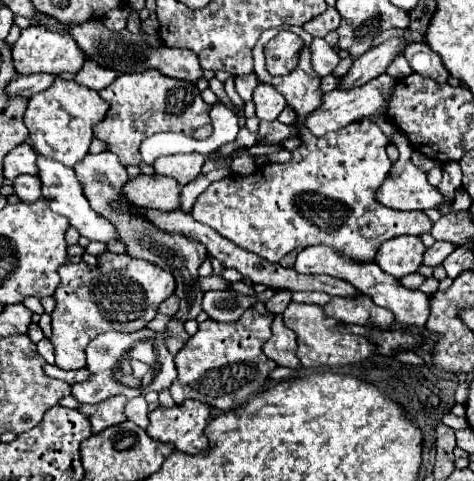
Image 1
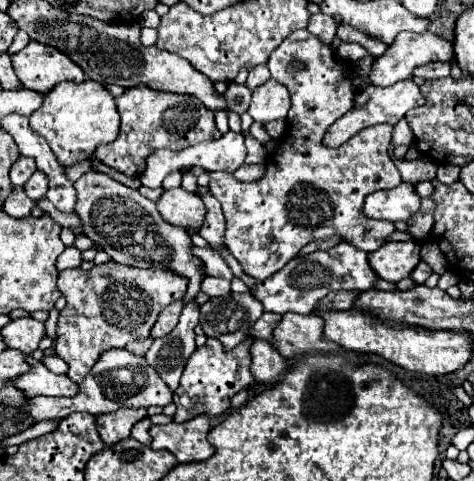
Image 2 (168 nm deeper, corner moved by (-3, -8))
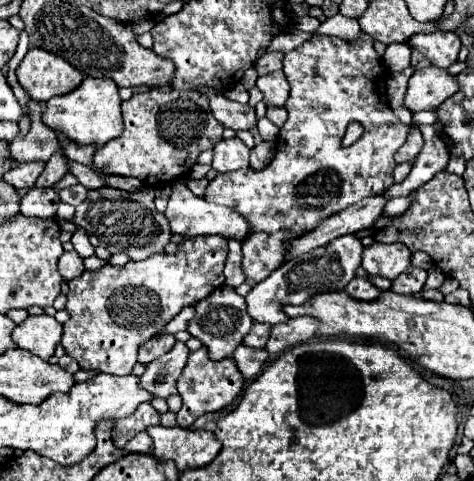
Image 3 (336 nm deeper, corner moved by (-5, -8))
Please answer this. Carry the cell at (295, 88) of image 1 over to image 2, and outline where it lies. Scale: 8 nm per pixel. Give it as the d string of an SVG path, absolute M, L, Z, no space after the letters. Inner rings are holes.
M307 30L291 32L269 56L271 78L291 92L289 140L279 140L281 148L267 156L265 174L255 182L239 182L229 172L209 174L209 190L221 202L227 220L225 244L243 272L255 280L279 272L311 240L341 236L355 248L373 252L395 232L391 222L371 220L361 214L367 194L401 184L401 174L389 156L393 126L367 127L341 148L321 144L327 128L355 106L355 72L338 67L336 61L331 44L321 42ZM293 62L299 62L299 68Z

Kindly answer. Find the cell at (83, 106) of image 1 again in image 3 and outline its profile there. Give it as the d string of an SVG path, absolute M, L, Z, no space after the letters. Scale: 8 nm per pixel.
M85 78L75 90L65 96L55 96L45 102L43 124L51 130L63 134L77 146L93 144L103 146L109 140L115 140L123 132L123 116L121 116L121 98L117 94L117 86L107 78Z

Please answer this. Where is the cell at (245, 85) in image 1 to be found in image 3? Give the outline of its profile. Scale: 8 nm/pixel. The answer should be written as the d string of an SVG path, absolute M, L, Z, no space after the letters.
M265 54L265 56L261 56L261 58L257 60L255 70L257 70L259 76L271 74L271 72L283 68L283 62L281 62L281 60L283 60L283 54Z

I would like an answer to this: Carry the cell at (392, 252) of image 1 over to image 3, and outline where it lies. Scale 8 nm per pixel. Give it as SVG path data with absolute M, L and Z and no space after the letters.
M375 242L365 248L361 266L371 276L395 280L401 272L405 272L409 268L409 264L411 264L411 250L405 244L401 244L401 242L393 242L393 244Z

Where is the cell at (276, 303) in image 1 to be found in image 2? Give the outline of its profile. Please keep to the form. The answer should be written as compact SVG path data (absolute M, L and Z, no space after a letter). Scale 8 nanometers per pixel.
M265 312L265 314L257 320L257 324L253 324L253 328L249 330L249 336L253 336L253 338L263 338L263 340L271 340L273 328L279 324L279 320L281 320L281 316L271 314L271 312Z

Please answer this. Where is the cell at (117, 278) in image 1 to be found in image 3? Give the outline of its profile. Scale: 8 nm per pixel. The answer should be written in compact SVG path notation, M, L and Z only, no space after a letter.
M195 236L195 238L185 238L181 244L179 244L179 252L169 256L169 254L159 254L159 256L151 256L143 262L127 262L125 266L111 266L111 264L105 264L103 268L95 270L95 272L83 272L79 278L73 278L69 280L69 294L67 294L67 306L65 310L69 312L69 320L63 324L63 338L61 338L61 346L65 348L65 352L75 358L81 366L81 370L85 372L107 372L107 374L117 374L117 376L125 376L125 374L131 374L135 362L137 362L137 348L139 344L143 344L143 340L159 334L165 324L175 316L179 314L179 310L183 306L189 306L197 300L203 300L209 292L213 292L215 288L223 286L225 282L225 276L223 276L223 266L225 266L225 256L227 256L227 240L221 238L221 236Z

